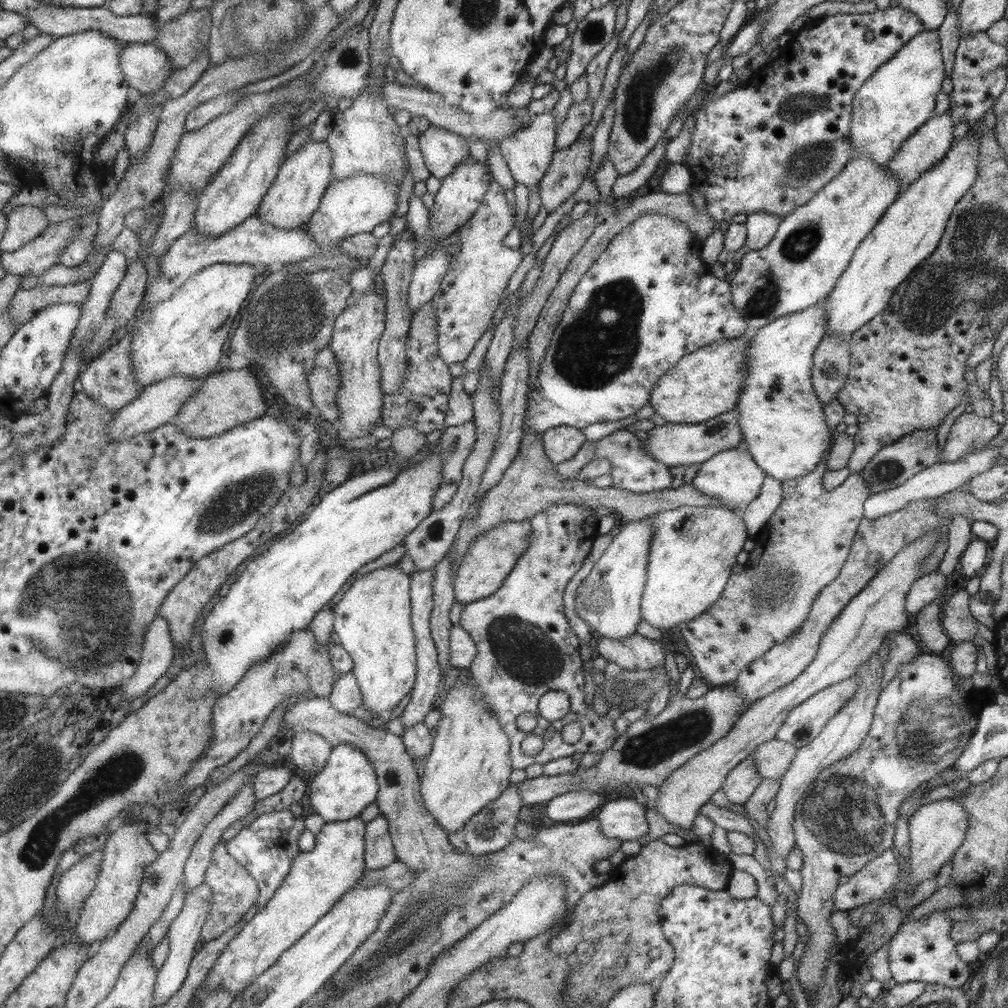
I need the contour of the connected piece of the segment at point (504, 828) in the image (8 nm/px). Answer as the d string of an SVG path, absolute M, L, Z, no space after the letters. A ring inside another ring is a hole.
M509 783L509 786L495 800L485 804L477 814L473 814L471 818L468 818L467 822L457 832L451 832L447 835L449 844L461 854L471 854L472 856L482 856L505 848L516 838L514 827L518 821L521 805L522 798L518 793L518 784Z

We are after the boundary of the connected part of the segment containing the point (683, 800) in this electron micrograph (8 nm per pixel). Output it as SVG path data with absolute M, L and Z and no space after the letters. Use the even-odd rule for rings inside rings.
M929 531L923 537L916 538L915 542L911 542L909 546L902 548L883 566L876 574L865 584L865 588L858 594L855 594L849 603L841 610L841 613L833 620L833 623L827 628L822 635L818 644L818 649L813 660L801 671L792 682L777 690L773 690L764 698L759 698L751 703L747 710L744 710L739 718L735 721L733 728L729 730L723 738L714 742L709 748L693 755L687 762L672 770L666 779L658 786L658 795L655 802L651 806L663 816L663 818L671 824L672 828L687 832L691 826L693 819L698 815L700 806L703 806L710 800L710 796L721 788L726 774L736 765L751 754L760 744L775 739L775 733L781 726L787 713L791 712L801 702L805 702L807 698L816 694L819 690L835 685L840 681L850 678L861 666L862 662L867 662L872 654L875 654L882 646L882 640L891 633L906 631L911 626L912 617L905 612L905 596L913 582L919 577L919 569L921 569L921 561L931 553L931 548L935 546L940 534L937 531Z

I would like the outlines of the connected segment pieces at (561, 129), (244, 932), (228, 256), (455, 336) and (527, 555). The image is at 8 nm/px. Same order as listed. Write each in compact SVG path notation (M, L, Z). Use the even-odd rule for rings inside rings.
M585 100L571 104L567 116L556 126L555 149L567 148L575 143L579 133L591 122L592 104Z
M358 817L344 821L326 822L320 832L315 835L315 844L311 850L296 854L292 858L289 870L281 884L275 889L271 898L263 908L257 910L253 917L247 921L238 933L227 943L227 946L214 960L214 965L206 974L202 988L195 994L200 1002L211 989L222 988L230 993L237 994L260 974L265 972L276 960L301 938L308 930L339 900L339 897L360 880L366 871L364 865L364 836L365 823Z
M251 215L239 222L231 231L209 238L199 237L198 230L190 225L181 236L167 245L164 253L158 258L159 276L146 282L141 310L155 306L177 290L190 276L213 263L249 263L259 268L268 266L273 269L283 264L305 260L320 252L318 244L311 240L305 231L275 229L267 223L262 221L261 217Z
M491 181L485 196L482 198L477 210L471 215L471 218L458 230L459 251L450 255L449 270L442 278L439 290L430 300L430 305L434 308L436 314L436 333L439 356L445 364L461 363L469 356L473 345L490 325L493 311L500 303L503 289L506 287L509 276L517 270L521 264L523 255L520 248L507 248L502 241L505 234L515 227L515 211L513 204L509 204L501 187L497 182Z
M552 504L544 511L534 514L528 519L530 524L529 545L523 555L517 559L513 569L505 576L498 590L489 597L464 604L459 615L459 625L473 639L477 654L473 657L471 666L467 669L472 676L473 686L477 688L477 696L481 702L492 710L500 722L503 732L509 739L509 754L511 768L525 768L534 762L545 764L559 757L571 757L575 752L602 753L615 742L617 732L610 717L595 712L592 706L585 703L583 696L583 676L580 644L570 630L568 621L563 614L562 596L567 583L577 572L583 560L591 551L592 543L597 538L597 522L593 520L596 510L584 507L572 507L570 504ZM549 690L559 690L567 694L570 707L561 720L549 722L537 714L539 698ZM522 712L531 712L536 718L536 726L529 732L521 731L515 725L515 718ZM569 722L577 722L581 726L581 737L573 745L563 743L561 728ZM535 734L543 740L542 749L532 756L525 756L519 750L521 740Z

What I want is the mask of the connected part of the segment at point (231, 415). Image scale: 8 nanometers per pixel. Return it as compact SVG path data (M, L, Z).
M248 366L233 370L226 367L207 374L196 393L188 398L174 416L175 425L189 438L210 437L224 433L242 422L252 421L265 414L267 406L257 375Z

